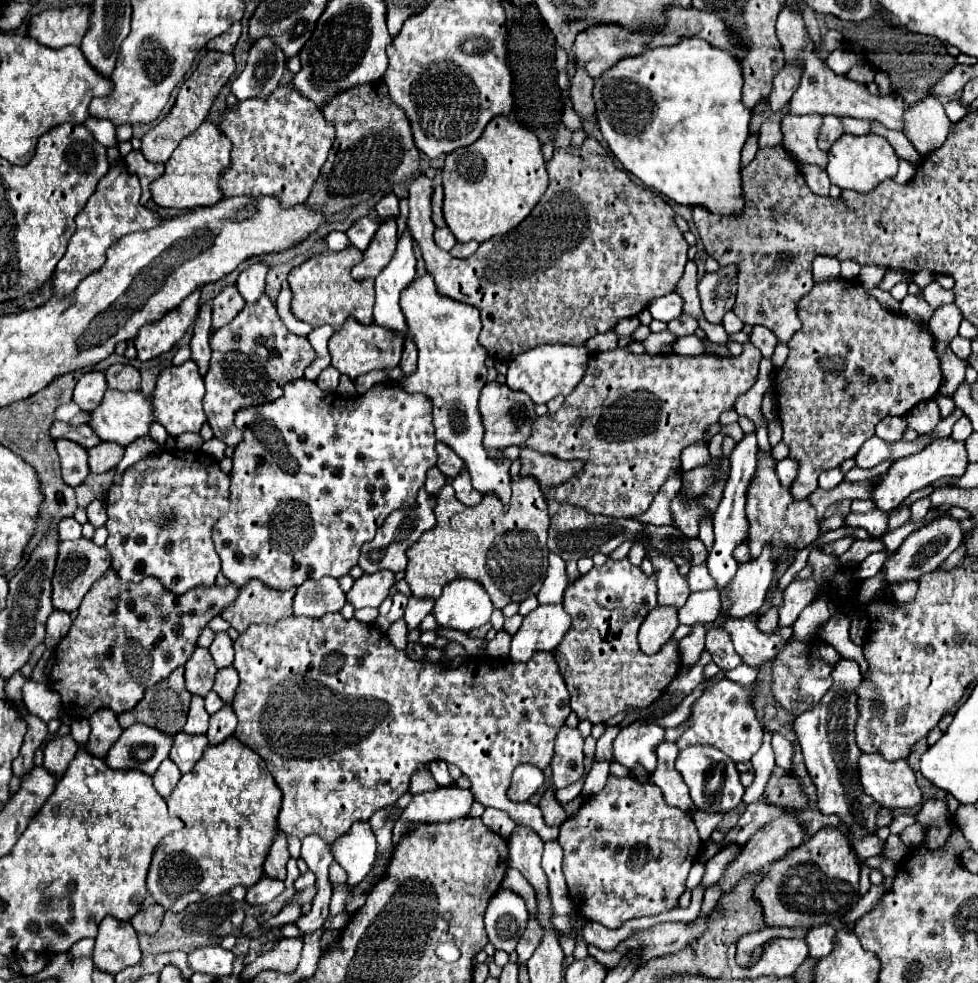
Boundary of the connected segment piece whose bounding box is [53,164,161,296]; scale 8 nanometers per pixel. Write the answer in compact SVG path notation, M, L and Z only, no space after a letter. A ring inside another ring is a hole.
M125 164L111 166L109 174L101 180L97 192L89 198L83 212L75 218L77 230L71 236L69 248L67 248L65 256L59 260L55 274L53 274L55 296L65 296L65 294L73 292L75 286L89 272L101 268L105 262L105 250L109 246L113 246L119 238L123 238L125 234L131 234L131 232L149 230L161 222L153 210L139 204L139 194L141 194L141 186L139 186L137 176L129 176Z

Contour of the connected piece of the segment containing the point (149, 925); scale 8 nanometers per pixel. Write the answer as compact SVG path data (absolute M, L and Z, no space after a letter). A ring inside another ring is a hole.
M155 903L139 911L130 922L137 933L150 934L157 931L164 912L163 907Z

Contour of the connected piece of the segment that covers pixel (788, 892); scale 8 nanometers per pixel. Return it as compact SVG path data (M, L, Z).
M821 828L817 834L809 836L801 846L791 848L781 860L771 864L771 868L763 874L759 884L755 884L755 900L763 908L763 920L771 928L787 926L787 928L815 928L823 924L831 924L841 920L851 908L859 902L859 862L847 840L847 836L839 828Z

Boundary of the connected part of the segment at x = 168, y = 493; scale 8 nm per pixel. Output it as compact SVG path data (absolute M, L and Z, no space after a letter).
M161 452L157 458L143 458L129 466L123 476L109 488L105 498L107 506L107 530L109 538L105 548L111 554L111 566L121 580L141 582L147 576L159 578L175 594L185 594L197 584L215 584L221 570L221 560L213 548L211 528L219 516L227 510L229 476L221 472L219 462L205 452Z

